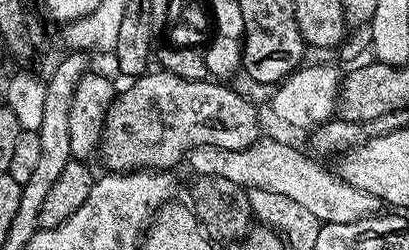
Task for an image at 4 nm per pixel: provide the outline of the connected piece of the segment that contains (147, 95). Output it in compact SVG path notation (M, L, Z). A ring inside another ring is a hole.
M153 69L138 75L125 92L118 94L110 104L103 130L99 136L99 155L105 158L110 172L144 171L146 169L173 169L177 162L184 160L196 147L218 147L228 151L247 149L262 138L261 119L249 99L244 99L237 91L232 91L224 82L184 80L174 73Z

